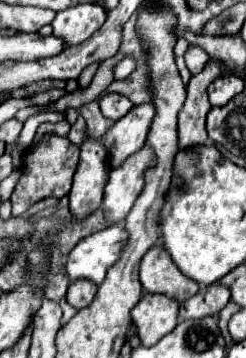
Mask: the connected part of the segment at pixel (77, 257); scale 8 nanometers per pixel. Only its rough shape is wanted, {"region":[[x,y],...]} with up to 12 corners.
{"region":[[117,224],[83,238],[65,264],[69,282],[101,284],[127,232]]}

